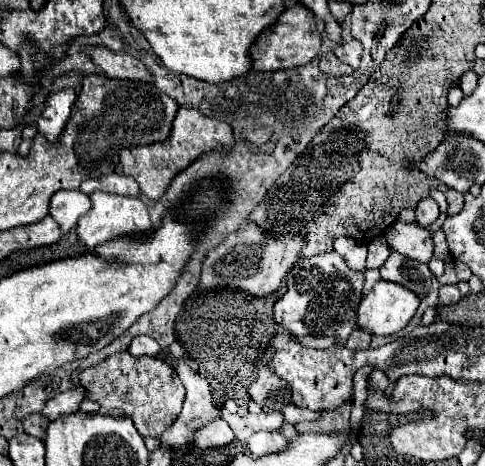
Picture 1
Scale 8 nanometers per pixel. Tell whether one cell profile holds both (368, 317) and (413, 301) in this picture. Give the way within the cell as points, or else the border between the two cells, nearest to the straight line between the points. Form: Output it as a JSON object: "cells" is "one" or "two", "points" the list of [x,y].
{"cells":"one","points":[[390,309]]}

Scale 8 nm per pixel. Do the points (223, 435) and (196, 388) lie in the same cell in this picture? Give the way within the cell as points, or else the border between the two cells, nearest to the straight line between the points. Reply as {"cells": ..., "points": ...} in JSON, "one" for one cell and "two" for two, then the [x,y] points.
{"cells":"two","points":[[194,443],[195,434],[203,426],[206,426],[218,417],[221,417],[222,419],[226,420],[226,422],[230,424],[230,427],[233,431]]}

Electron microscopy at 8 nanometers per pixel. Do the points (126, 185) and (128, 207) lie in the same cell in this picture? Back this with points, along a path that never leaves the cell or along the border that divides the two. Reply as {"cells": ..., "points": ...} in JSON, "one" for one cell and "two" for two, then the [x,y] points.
{"cells":"two","points":[[89,195],[91,195],[93,192],[101,191],[108,192],[111,194],[125,195],[128,197],[139,196]]}

